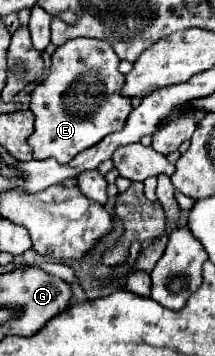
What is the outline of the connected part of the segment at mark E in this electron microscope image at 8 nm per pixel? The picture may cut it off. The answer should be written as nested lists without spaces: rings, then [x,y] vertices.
[[[71,39],[65,45],[57,47],[53,61],[51,61],[51,73],[43,83],[39,83],[31,95],[31,111],[35,115],[35,133],[27,139],[33,147],[33,159],[57,159],[59,163],[71,161],[77,153],[93,147],[99,143],[105,135],[123,129],[127,115],[131,113],[131,99],[123,97],[119,91],[123,87],[125,75],[117,71],[119,57],[111,49],[107,41],[101,39]]]

